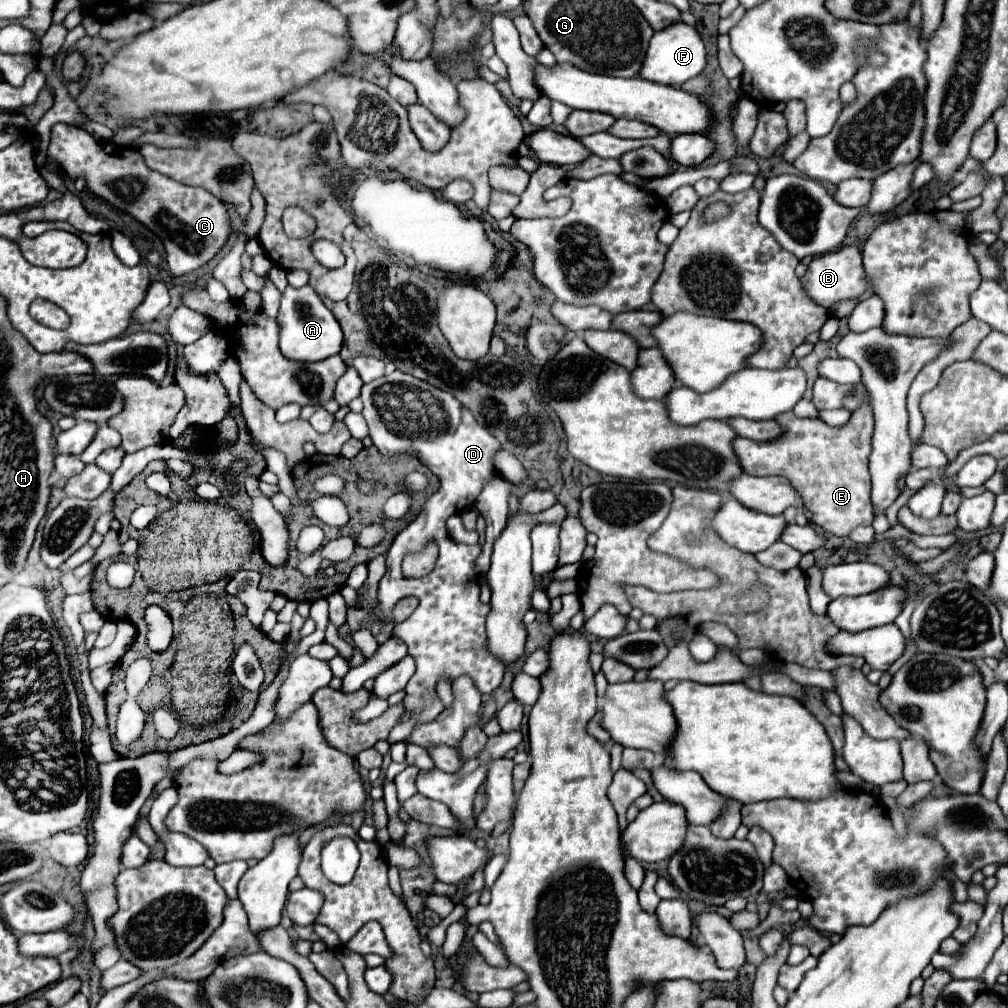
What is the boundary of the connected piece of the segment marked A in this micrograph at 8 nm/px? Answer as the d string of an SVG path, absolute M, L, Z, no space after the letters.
M310 285L300 287L300 289L286 287L286 291L282 293L282 303L280 303L276 321L280 327L280 333L278 333L280 351L290 361L314 363L314 361L328 359L328 357L340 353L340 349L342 349L342 343L344 343L342 329L340 329L338 321L334 319L334 315L326 309L322 299L318 297L318 293L312 291Z

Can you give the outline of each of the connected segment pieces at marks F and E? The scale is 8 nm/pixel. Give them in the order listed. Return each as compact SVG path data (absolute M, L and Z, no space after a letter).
M680 21L672 27L666 27L664 31L658 31L652 35L648 51L646 51L646 59L642 63L638 77L646 79L646 81L676 87L676 85L686 83L688 79L700 75L704 65L706 65L706 49L704 49L704 43L702 43L698 31Z
M864 403L860 411L854 411L850 421L840 429L828 427L820 419L800 419L792 411L780 413L776 421L782 427L782 435L772 441L752 441L740 437L732 441L732 449L742 471L748 475L786 477L802 495L804 509L814 513L814 523L826 533L844 537L858 525L870 525L874 519L870 499L872 483L868 475L868 455L872 451L870 439L874 431L870 403Z

